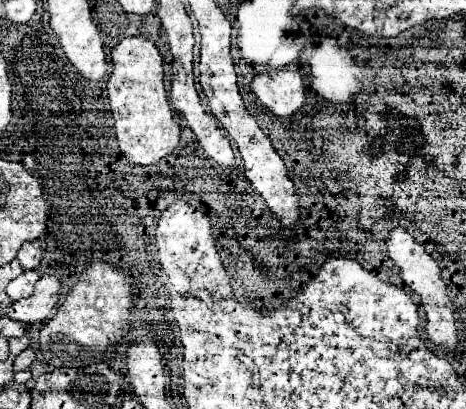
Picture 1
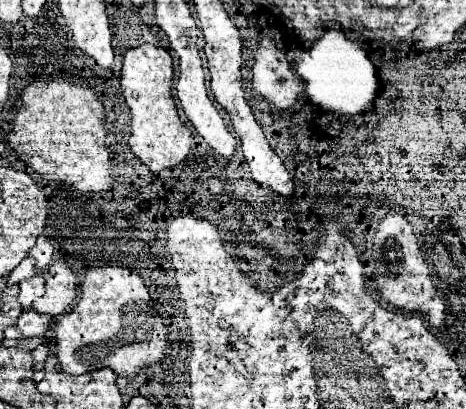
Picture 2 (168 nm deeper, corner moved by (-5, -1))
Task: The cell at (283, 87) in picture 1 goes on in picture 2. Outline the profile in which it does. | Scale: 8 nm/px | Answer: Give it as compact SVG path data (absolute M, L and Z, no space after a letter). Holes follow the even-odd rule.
M270 35L262 37L252 71L254 89L278 109L290 109L304 95L304 81L294 73Z

